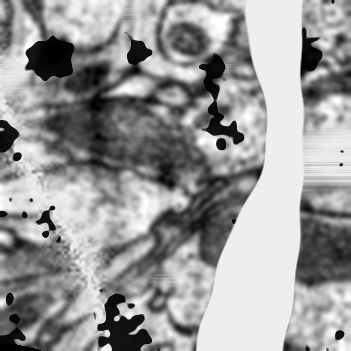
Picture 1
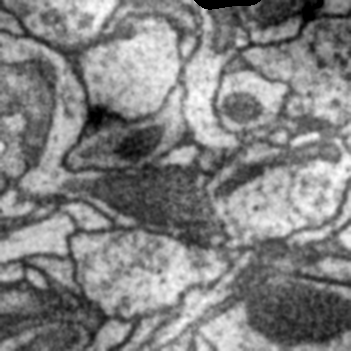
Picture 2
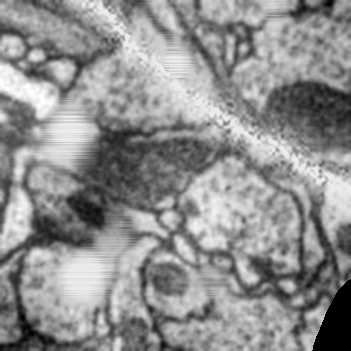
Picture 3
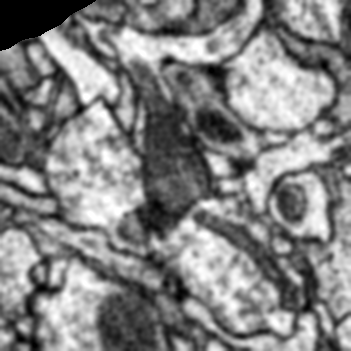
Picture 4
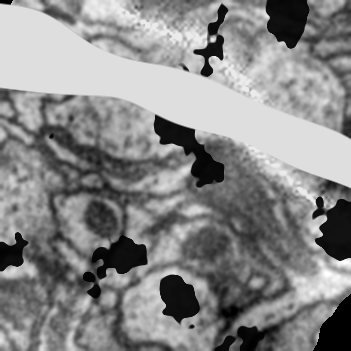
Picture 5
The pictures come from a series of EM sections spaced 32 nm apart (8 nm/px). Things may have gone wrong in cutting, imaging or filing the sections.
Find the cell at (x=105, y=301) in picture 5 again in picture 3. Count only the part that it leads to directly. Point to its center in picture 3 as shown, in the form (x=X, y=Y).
(x=103, y=326)

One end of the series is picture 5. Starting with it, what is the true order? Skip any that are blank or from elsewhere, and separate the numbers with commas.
5, 4, 2, 1, 3

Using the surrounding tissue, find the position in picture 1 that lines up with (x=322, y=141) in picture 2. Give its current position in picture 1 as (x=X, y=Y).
(x=332, y=77)

